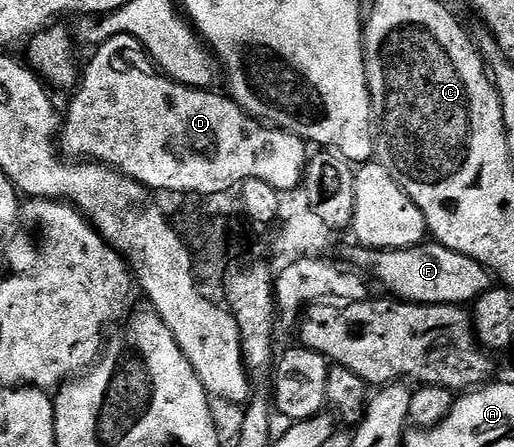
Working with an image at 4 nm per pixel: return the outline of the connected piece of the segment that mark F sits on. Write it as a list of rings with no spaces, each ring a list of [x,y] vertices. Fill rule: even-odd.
[[[433,240],[420,246],[409,246],[407,250],[354,248],[348,262],[363,272],[369,272],[372,278],[374,273],[373,281],[378,281],[386,289],[383,291],[389,292],[395,299],[419,302],[422,306],[444,304],[465,307],[475,302],[492,286],[490,271],[476,260],[472,260],[472,256],[464,256]]]

